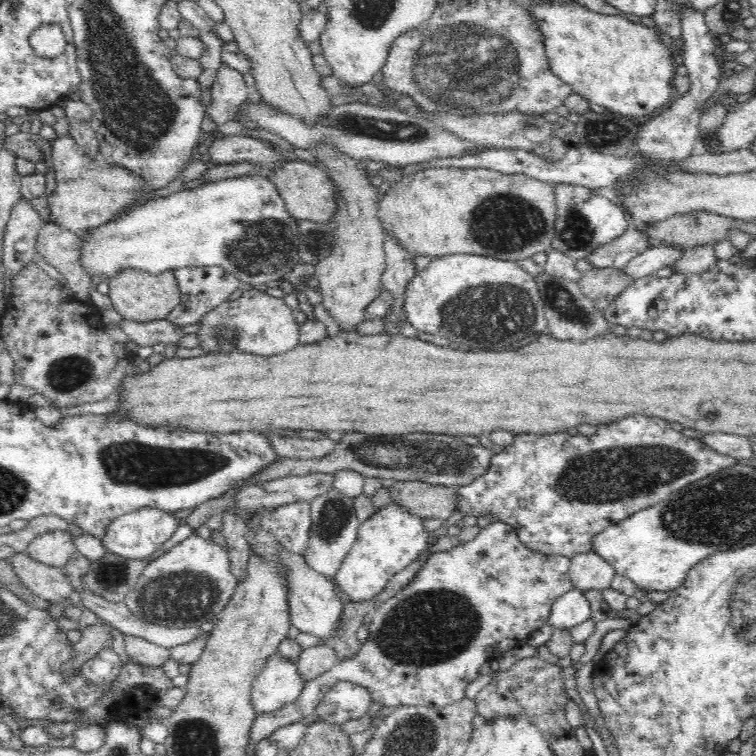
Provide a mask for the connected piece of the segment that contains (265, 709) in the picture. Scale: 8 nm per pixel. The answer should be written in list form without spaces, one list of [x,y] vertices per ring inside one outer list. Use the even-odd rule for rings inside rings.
[[[272,655],[262,674],[254,680],[251,703],[257,716],[274,715],[287,704],[294,702],[304,684],[297,665]]]

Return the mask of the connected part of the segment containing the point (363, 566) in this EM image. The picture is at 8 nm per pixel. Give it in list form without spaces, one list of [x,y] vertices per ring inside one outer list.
[[[392,504],[378,510],[368,523],[360,525],[357,535],[354,546],[332,578],[340,592],[346,594],[349,602],[354,604],[372,603],[372,600],[382,597],[396,574],[420,558],[420,554],[426,550],[429,537],[422,519],[412,517]]]

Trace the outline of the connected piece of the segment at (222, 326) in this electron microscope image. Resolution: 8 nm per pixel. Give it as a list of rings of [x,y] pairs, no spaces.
[[[244,291],[236,300],[224,300],[198,319],[196,342],[205,355],[240,352],[258,356],[278,356],[299,345],[301,323],[283,298],[267,291]]]

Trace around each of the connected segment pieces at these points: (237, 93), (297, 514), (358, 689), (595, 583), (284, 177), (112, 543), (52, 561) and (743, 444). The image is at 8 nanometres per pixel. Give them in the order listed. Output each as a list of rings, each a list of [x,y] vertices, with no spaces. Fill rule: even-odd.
[[[221,66],[211,86],[212,101],[208,104],[208,118],[216,126],[235,120],[248,94],[243,75]]]
[[[297,503],[284,506],[257,519],[261,528],[273,534],[290,552],[302,554],[311,529],[311,506]]]
[[[348,681],[338,683],[316,706],[315,713],[329,722],[344,723],[370,714],[376,699],[366,686]]]
[[[592,550],[571,558],[568,579],[573,590],[582,594],[591,591],[602,593],[611,589],[615,576],[614,569]]]
[[[302,159],[286,161],[281,160],[276,166],[268,169],[266,177],[274,185],[285,202],[288,214],[295,219],[311,220],[321,223],[329,222],[335,208],[333,188],[324,171]]]
[[[143,509],[114,520],[105,530],[101,543],[105,554],[124,560],[146,560],[154,556],[180,525],[174,516],[153,509]]]
[[[58,529],[38,535],[27,546],[27,553],[41,563],[64,568],[77,553],[76,539],[68,529]]]
[[[696,432],[696,439],[702,442],[702,445],[719,454],[732,456],[736,459],[754,459],[752,445],[744,436],[725,432]]]

